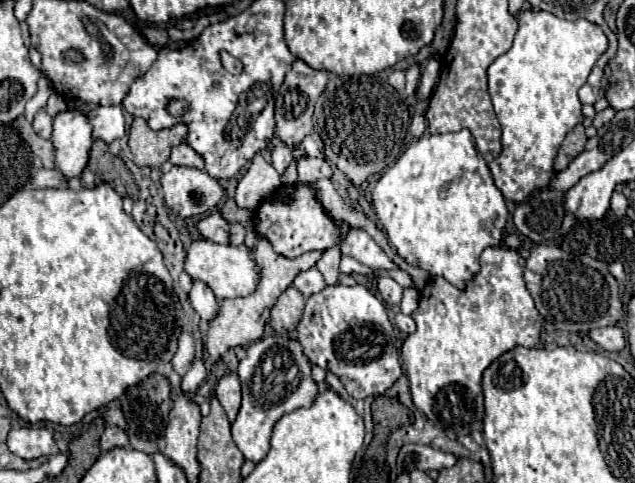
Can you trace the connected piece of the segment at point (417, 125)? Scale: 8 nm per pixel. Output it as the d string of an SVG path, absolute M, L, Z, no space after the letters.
M415 113L413 121L411 121L411 133L413 133L413 137L421 137L425 133L425 129L427 129L427 119L423 117L423 113Z

